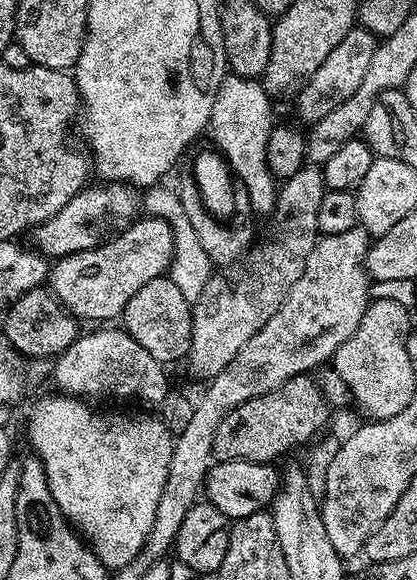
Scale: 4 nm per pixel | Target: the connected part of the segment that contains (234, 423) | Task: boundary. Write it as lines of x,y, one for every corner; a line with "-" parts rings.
307,373
286,380
274,392
266,392
257,398
243,402
231,410
216,430
213,455
221,462
246,460
247,462
275,463
287,450
307,447
325,433
330,407
320,391
315,377

